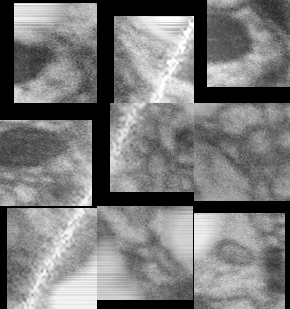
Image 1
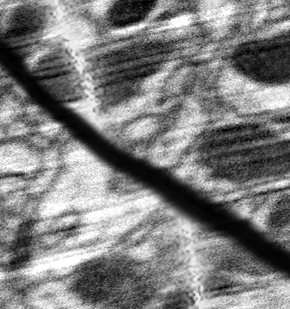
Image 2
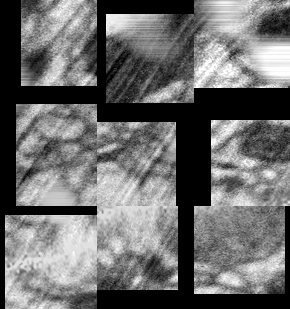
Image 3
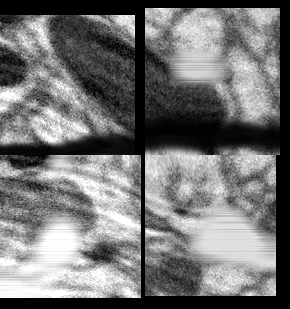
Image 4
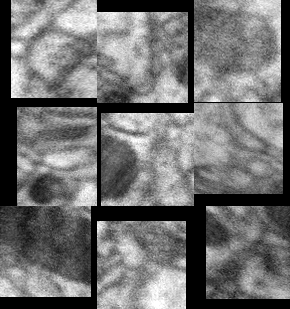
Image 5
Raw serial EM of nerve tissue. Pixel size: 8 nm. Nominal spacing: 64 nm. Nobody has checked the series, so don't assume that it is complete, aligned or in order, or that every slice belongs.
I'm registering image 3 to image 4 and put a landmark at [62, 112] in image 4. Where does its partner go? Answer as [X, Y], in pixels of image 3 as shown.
[225, 62]

